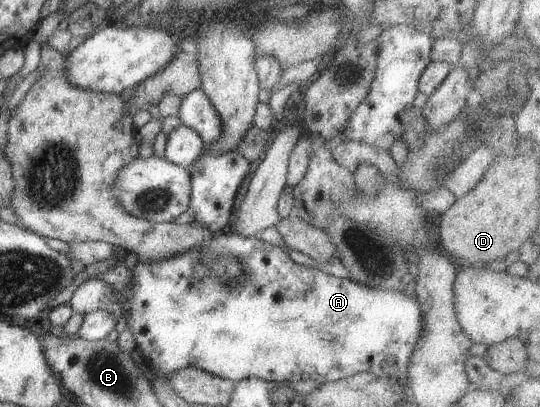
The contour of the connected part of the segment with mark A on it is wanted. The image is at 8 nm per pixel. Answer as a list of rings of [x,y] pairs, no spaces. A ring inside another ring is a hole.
[[[226,229],[217,232],[208,243],[185,251],[183,254],[174,255],[171,258],[138,261],[136,266],[131,269],[133,276],[129,280],[129,284],[121,291],[114,290],[113,296],[115,302],[121,306],[122,314],[127,315],[127,328],[132,331],[137,350],[142,353],[145,364],[150,368],[155,366],[155,370],[164,375],[174,375],[178,370],[193,367],[222,379],[232,380],[236,384],[246,378],[253,377],[273,383],[285,382],[289,384],[306,380],[328,383],[360,373],[368,373],[372,376],[378,376],[378,378],[393,381],[397,381],[398,378],[406,378],[410,358],[412,358],[416,344],[420,342],[418,338],[422,336],[422,330],[424,330],[424,316],[422,316],[420,302],[402,292],[362,286],[362,284],[349,279],[340,279],[325,274],[320,269],[296,264],[284,251],[280,246],[263,242],[258,236],[247,237]]]

